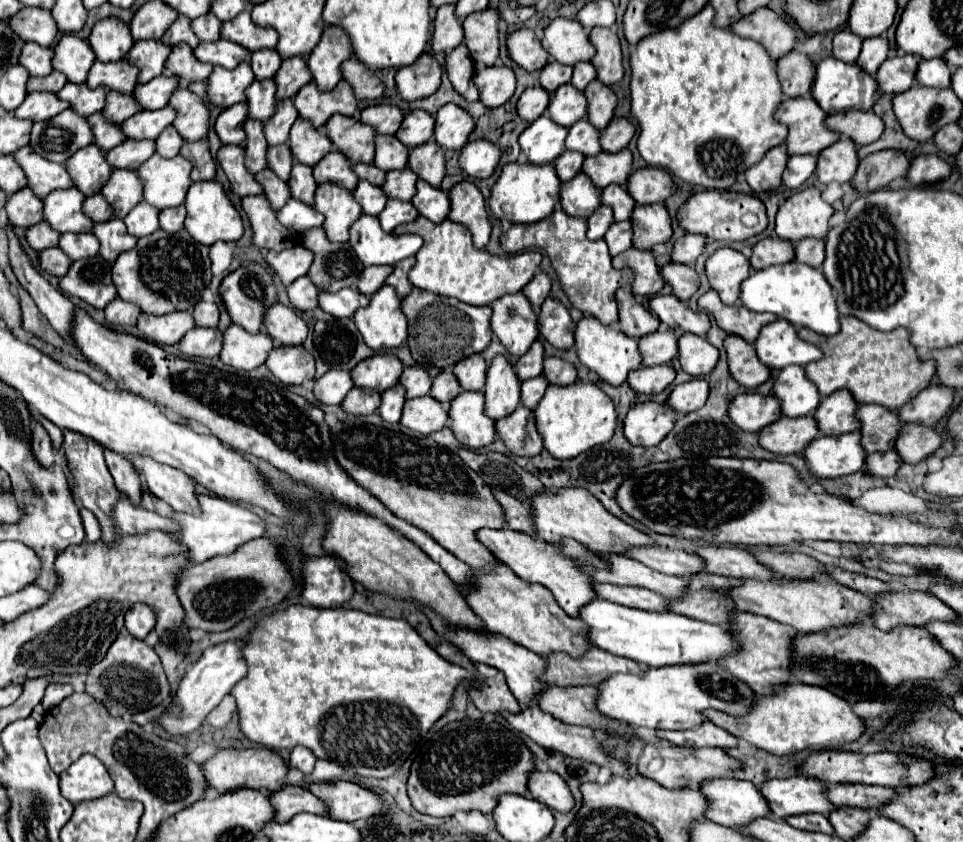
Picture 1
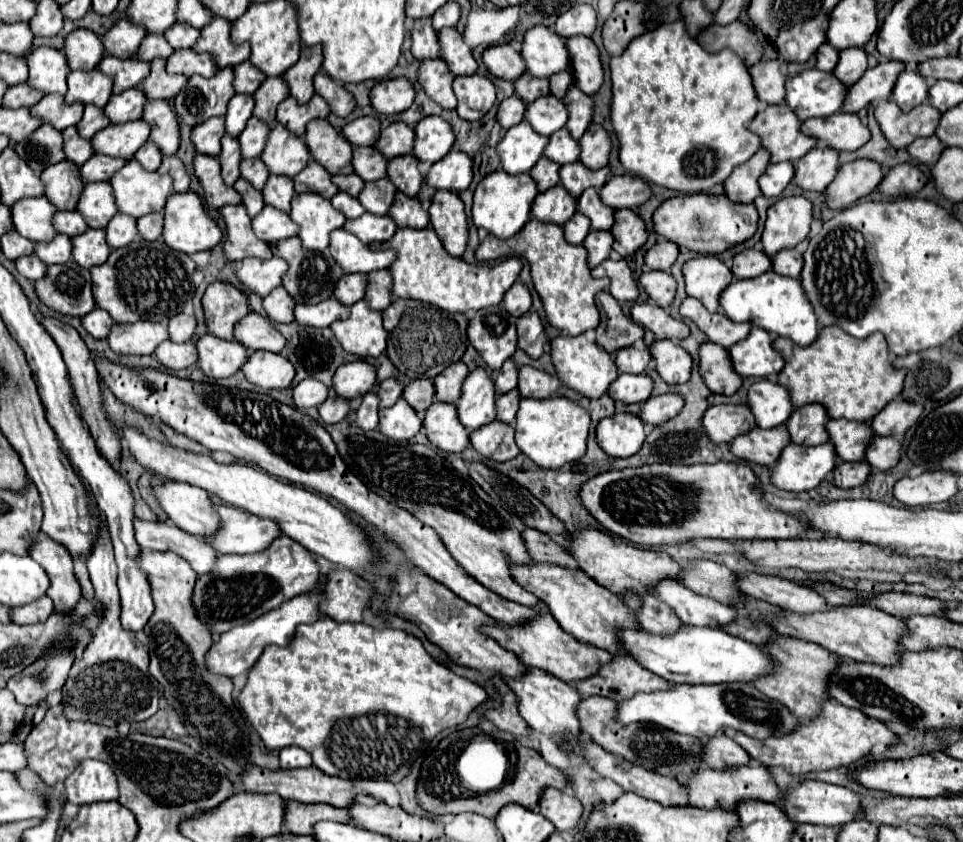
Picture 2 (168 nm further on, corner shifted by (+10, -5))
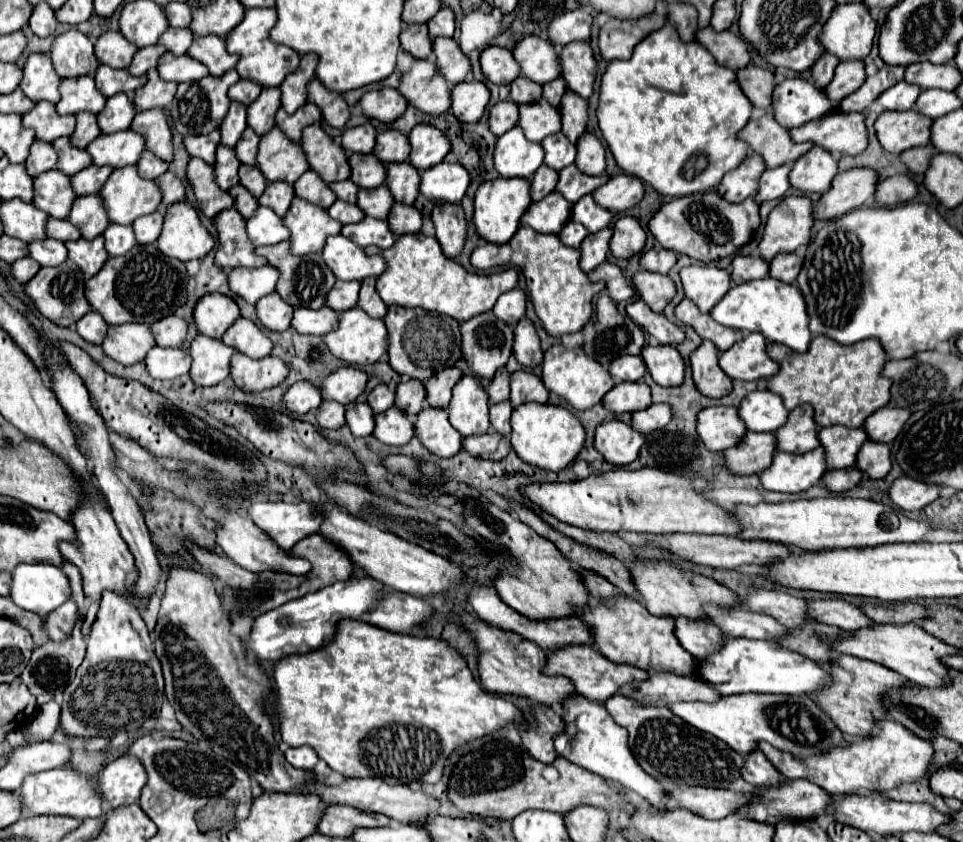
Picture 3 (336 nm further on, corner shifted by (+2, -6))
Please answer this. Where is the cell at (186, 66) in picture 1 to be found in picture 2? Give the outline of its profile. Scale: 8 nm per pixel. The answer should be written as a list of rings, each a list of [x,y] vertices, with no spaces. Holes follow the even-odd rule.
[[[155,59],[151,63],[151,73],[141,83],[141,89],[145,97],[151,99],[173,99],[181,87],[185,85],[187,77],[183,75],[169,75],[165,71],[165,59]]]

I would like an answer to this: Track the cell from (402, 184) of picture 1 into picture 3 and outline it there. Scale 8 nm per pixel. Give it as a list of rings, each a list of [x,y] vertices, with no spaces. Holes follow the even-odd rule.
[[[387,184],[379,188],[371,188],[371,190],[359,190],[357,206],[361,206],[361,210],[365,210],[367,216],[385,220],[393,206],[393,194]]]

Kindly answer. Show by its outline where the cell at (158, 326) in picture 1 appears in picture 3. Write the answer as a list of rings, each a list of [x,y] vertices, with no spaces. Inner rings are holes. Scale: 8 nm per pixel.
[[[145,324],[109,326],[107,336],[103,340],[105,354],[121,362],[123,366],[141,362],[153,346],[155,346],[155,336],[151,332],[151,326]]]

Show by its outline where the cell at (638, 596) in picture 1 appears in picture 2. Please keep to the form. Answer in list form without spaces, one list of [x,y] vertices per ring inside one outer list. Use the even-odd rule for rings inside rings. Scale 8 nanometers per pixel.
[[[645,595],[641,597],[643,607],[635,613],[641,629],[649,631],[649,633],[661,633],[663,637],[669,633],[677,633],[677,629],[683,629],[685,623],[679,621],[679,617],[673,613],[673,609],[669,609],[669,605],[661,603],[657,597],[653,595]]]

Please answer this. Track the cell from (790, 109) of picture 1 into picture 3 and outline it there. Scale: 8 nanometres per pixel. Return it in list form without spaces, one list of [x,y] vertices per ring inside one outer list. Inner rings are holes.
[[[771,110],[757,120],[749,120],[749,124],[739,132],[739,138],[745,140],[753,152],[763,156],[767,168],[791,164],[815,146],[813,142],[793,142],[789,130],[775,120]]]

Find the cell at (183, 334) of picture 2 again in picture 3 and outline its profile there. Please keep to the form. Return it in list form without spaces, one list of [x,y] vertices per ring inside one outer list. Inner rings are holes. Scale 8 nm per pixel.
[[[169,316],[155,322],[151,330],[157,338],[157,346],[181,346],[187,336],[187,322],[179,316]]]

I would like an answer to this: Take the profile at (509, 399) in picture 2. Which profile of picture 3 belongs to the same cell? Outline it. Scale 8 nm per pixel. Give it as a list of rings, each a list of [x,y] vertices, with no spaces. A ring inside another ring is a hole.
[[[509,400],[505,402],[499,402],[499,404],[493,404],[489,408],[489,414],[491,414],[491,426],[503,434],[503,436],[509,436],[511,434],[511,412],[513,412],[513,406]]]

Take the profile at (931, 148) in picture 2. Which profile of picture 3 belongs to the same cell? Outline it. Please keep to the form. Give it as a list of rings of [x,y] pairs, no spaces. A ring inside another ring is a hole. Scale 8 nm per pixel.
[[[917,146],[909,148],[901,154],[901,160],[907,164],[911,174],[925,174],[933,156],[933,146]]]

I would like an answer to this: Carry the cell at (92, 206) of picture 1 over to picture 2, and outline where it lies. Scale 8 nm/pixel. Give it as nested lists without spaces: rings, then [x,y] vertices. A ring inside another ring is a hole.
[[[59,211],[57,217],[53,217],[53,227],[57,227],[57,233],[65,233],[67,237],[75,237],[89,229],[77,211]]]

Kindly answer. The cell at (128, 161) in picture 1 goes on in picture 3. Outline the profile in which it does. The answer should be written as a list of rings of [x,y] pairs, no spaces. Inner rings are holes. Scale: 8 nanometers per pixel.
[[[93,164],[73,176],[73,190],[77,190],[79,196],[97,194],[111,172],[113,172],[113,168],[109,168],[109,166],[95,166]]]

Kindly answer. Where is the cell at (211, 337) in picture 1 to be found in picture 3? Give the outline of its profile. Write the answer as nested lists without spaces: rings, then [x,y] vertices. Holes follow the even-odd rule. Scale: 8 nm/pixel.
[[[155,346],[153,350],[149,350],[145,364],[147,364],[147,370],[153,378],[173,380],[173,378],[179,378],[189,372],[191,356],[183,348]]]

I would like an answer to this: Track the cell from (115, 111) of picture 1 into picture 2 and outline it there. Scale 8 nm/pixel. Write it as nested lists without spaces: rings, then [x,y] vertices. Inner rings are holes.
[[[85,105],[83,119],[77,123],[77,131],[83,139],[91,139],[97,131],[105,129],[109,125],[109,119],[103,115],[103,109],[97,109],[95,105]]]

